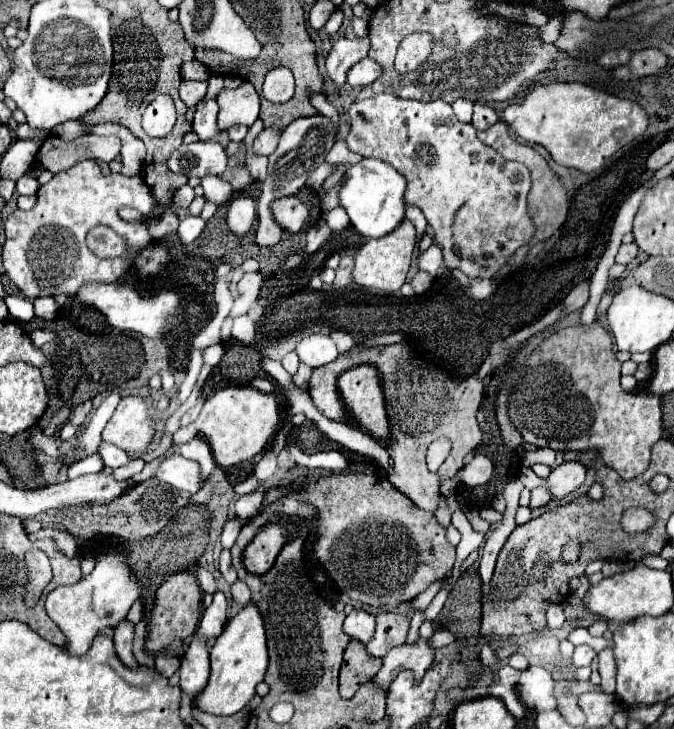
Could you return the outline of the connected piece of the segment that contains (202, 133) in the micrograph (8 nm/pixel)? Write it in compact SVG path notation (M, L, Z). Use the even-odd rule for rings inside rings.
M203 99L197 105L195 117L193 117L193 131L199 135L201 141L207 141L207 139L213 139L215 135L219 135L217 111L219 111L219 105L215 99Z

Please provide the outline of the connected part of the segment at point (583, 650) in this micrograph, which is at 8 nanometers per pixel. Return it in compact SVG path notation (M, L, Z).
M581 645L573 653L573 665L575 667L587 667L587 665L591 665L593 657L595 657L595 651L591 647L587 647L587 645Z

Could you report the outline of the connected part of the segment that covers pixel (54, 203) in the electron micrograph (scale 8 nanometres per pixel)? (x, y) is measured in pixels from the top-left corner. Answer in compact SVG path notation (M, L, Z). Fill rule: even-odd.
M91 159L81 161L67 171L53 175L53 179L39 187L37 205L31 211L15 209L5 221L5 245L3 245L3 265L7 277L21 289L25 297L41 295L75 295L75 291L95 279L103 283L117 281L129 271L129 261L125 259L99 259L87 245L85 235L97 225L107 225L123 235L133 251L149 245L153 239L143 223L123 221L117 213L119 207L135 207L141 213L153 209L153 199L147 183L137 177L123 177L119 173L103 175L99 165Z

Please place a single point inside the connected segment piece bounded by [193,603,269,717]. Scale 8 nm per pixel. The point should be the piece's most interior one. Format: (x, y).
(239, 658)

